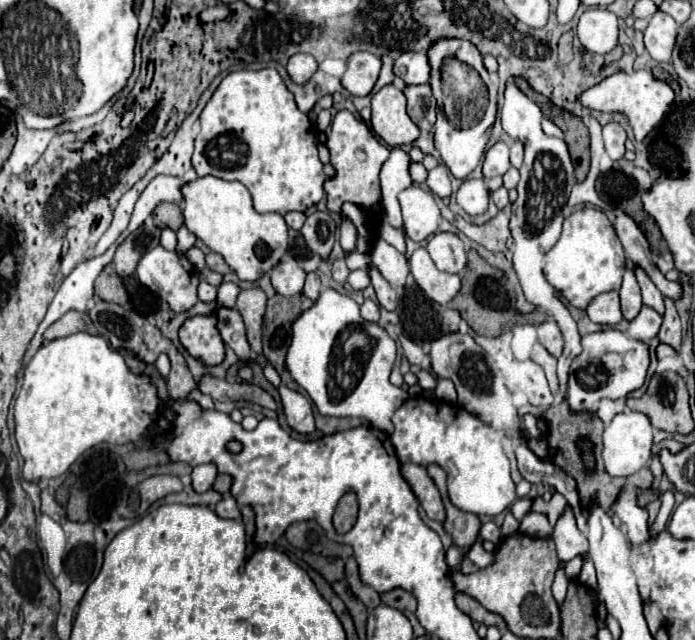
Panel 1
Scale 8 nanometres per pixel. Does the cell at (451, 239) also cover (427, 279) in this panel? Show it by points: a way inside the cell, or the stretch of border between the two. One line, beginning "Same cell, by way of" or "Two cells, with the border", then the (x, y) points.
Two cells, with the border (424, 245), (427, 252), (429, 252), (429, 256), (431, 256), (431, 260), (435, 262), (435, 266), (441, 272), (461, 275)

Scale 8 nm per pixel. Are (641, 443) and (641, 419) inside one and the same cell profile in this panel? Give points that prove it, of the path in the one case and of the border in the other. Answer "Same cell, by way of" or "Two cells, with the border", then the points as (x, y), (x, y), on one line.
Same cell, by way of (637, 431)

